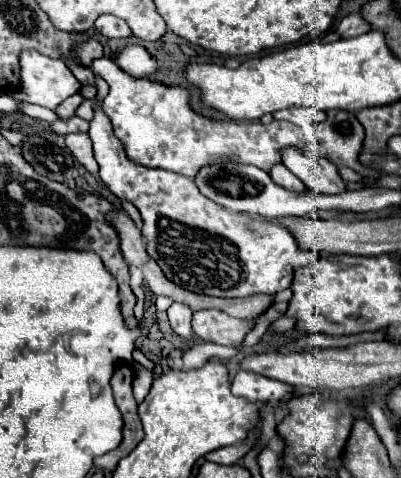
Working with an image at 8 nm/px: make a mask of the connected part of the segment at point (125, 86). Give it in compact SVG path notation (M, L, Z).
M106 56L92 60L90 68L108 82L110 92L102 102L102 110L110 118L114 136L122 142L126 156L140 166L162 168L194 178L194 172L198 172L202 164L236 160L268 172L272 164L280 162L280 148L304 146L298 142L300 128L290 122L272 120L272 124L264 126L260 122L210 120L190 110L188 92L180 86L164 86L146 78L134 80Z

